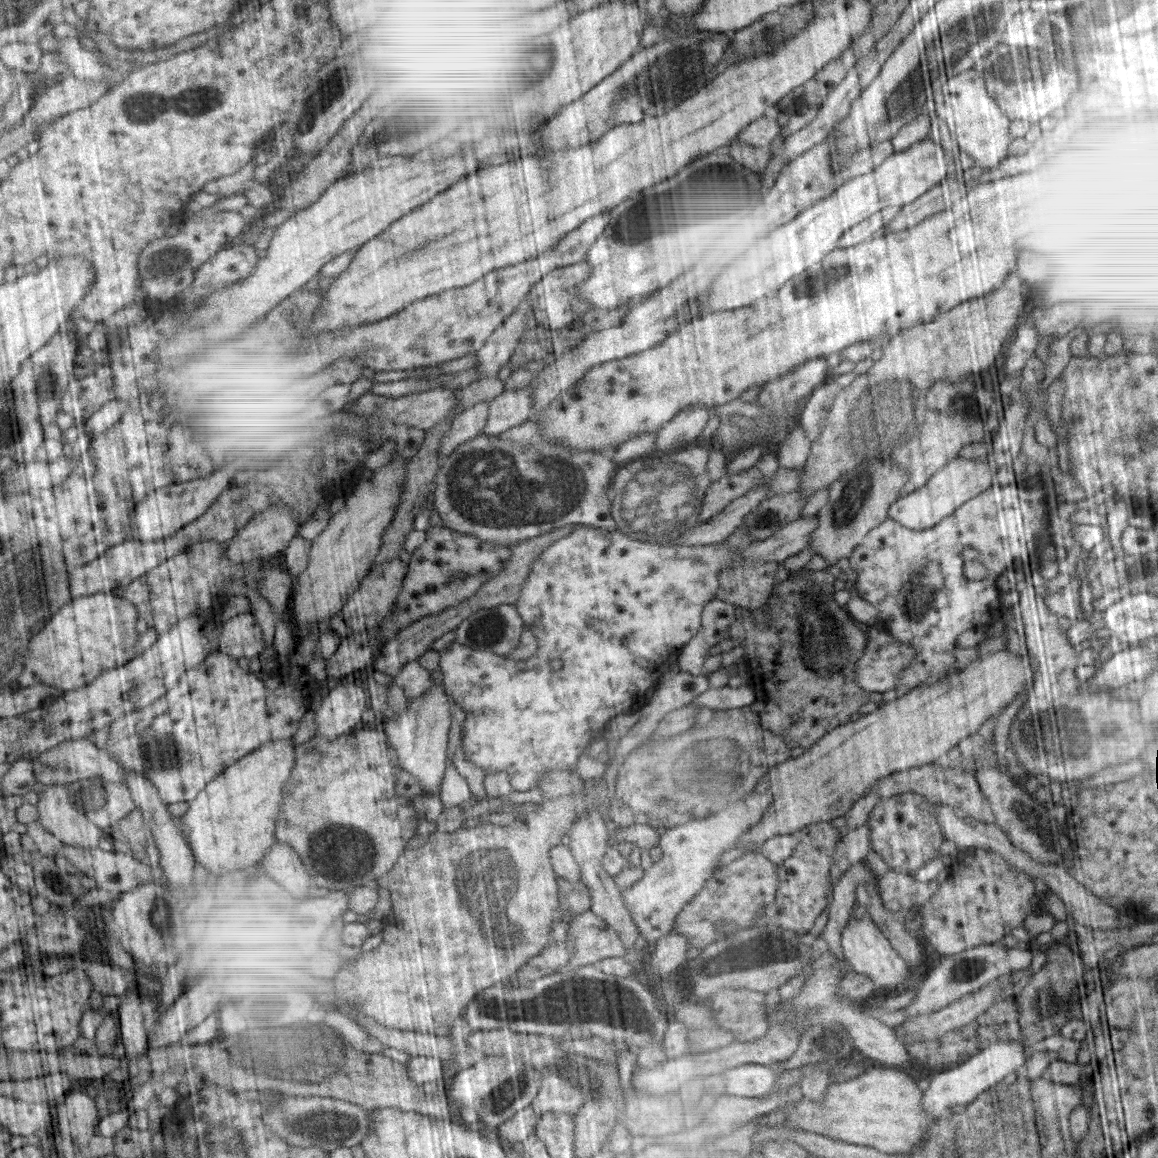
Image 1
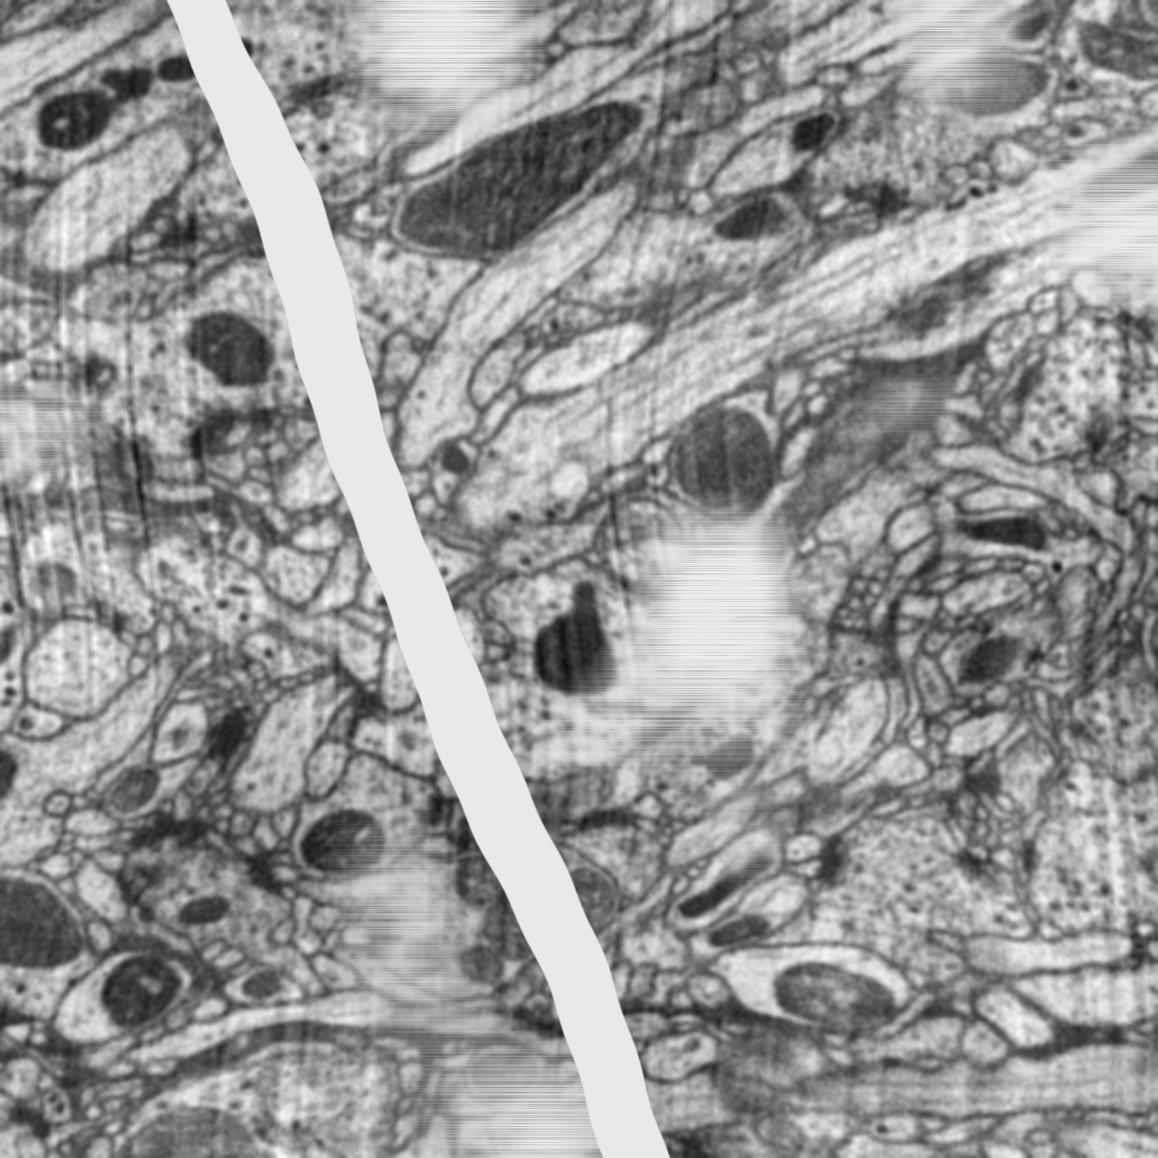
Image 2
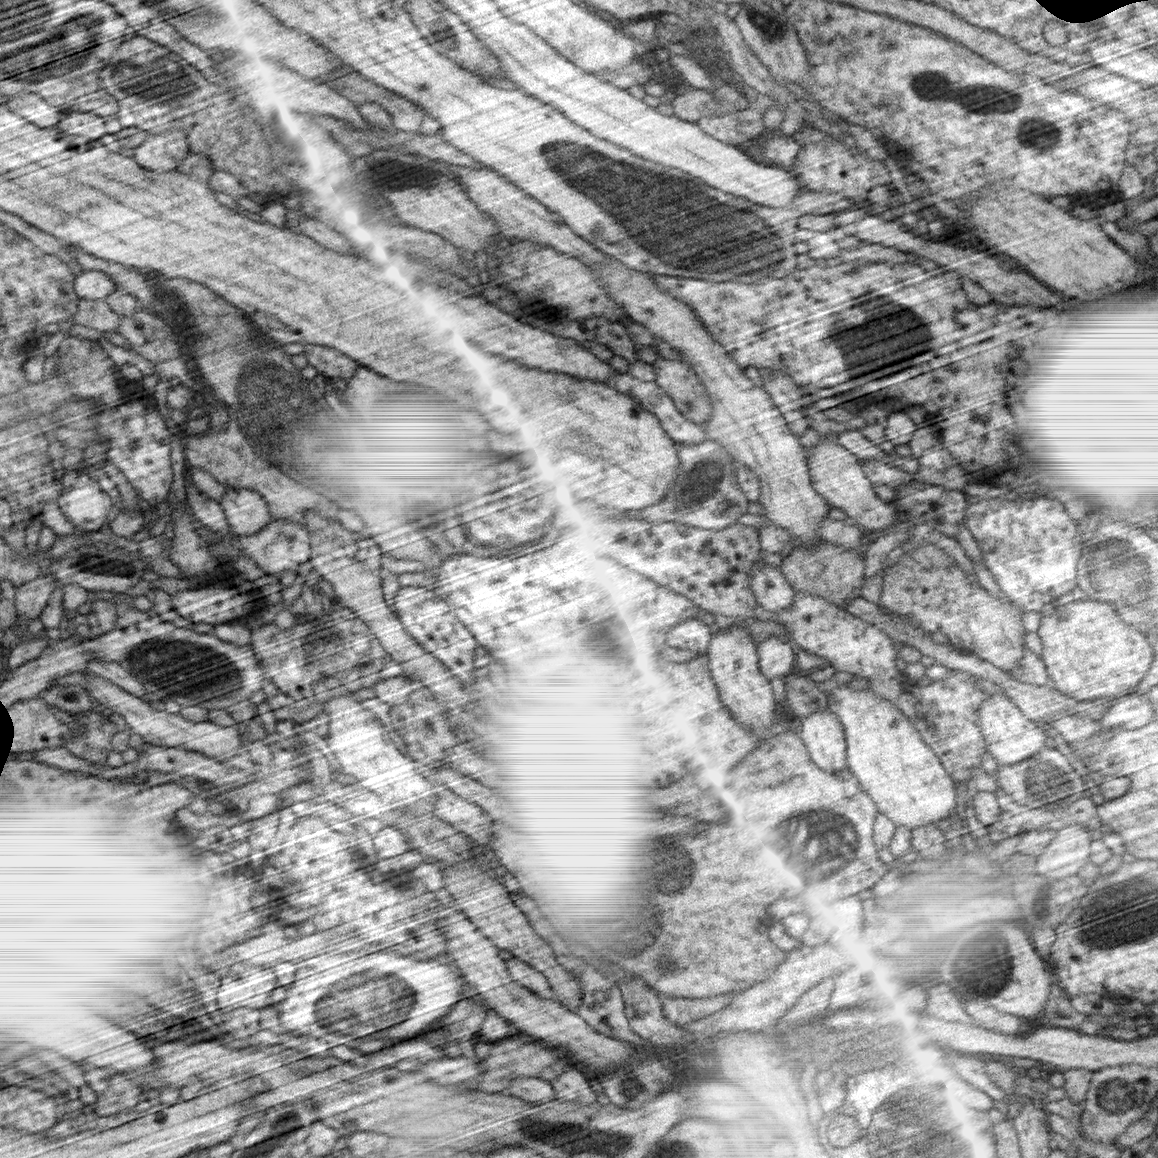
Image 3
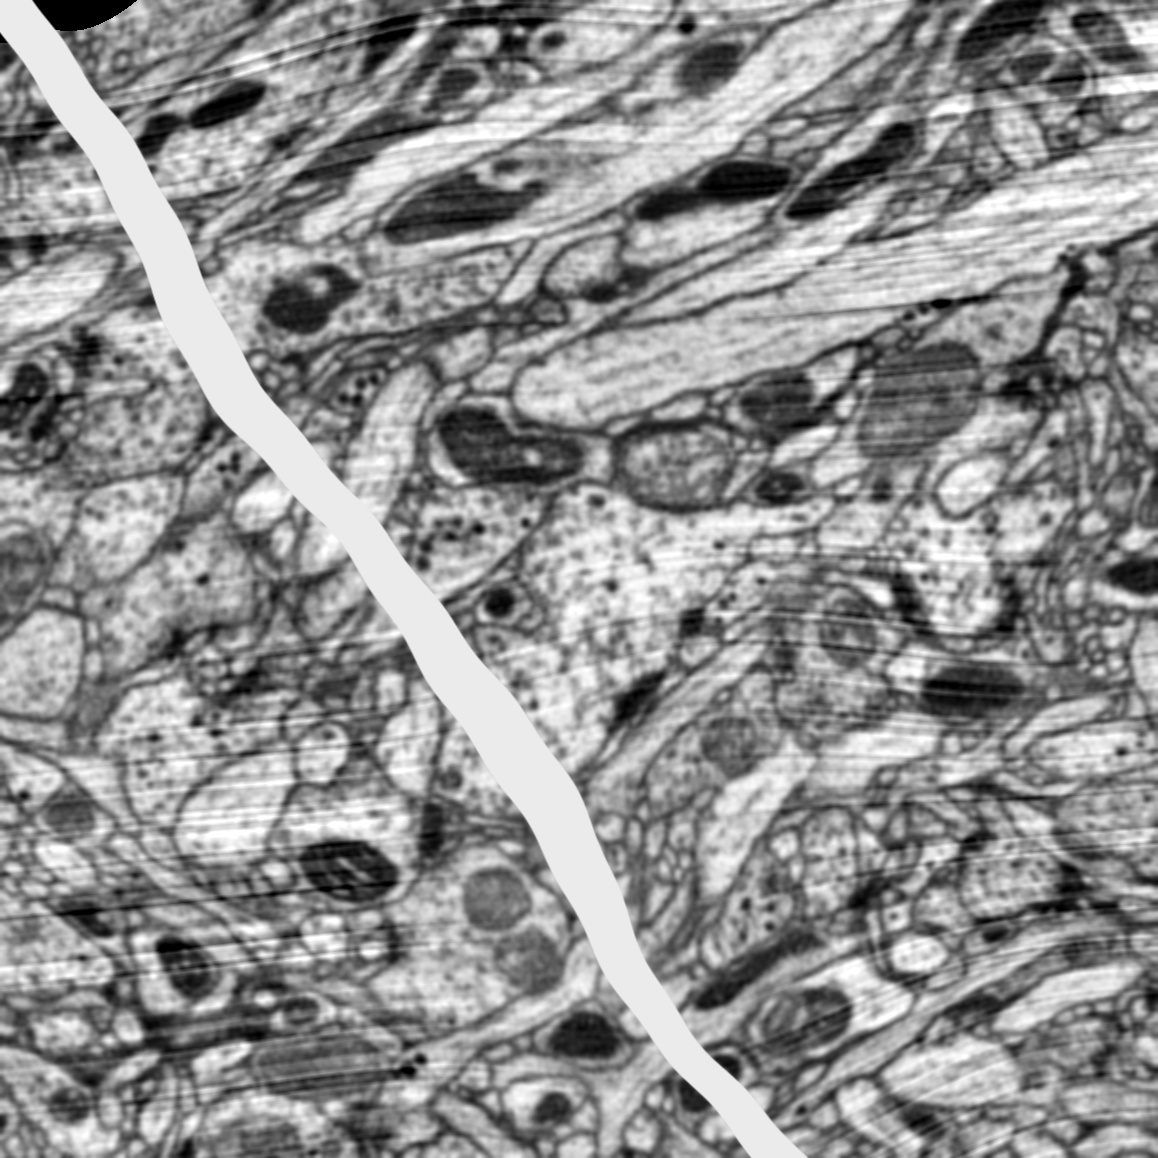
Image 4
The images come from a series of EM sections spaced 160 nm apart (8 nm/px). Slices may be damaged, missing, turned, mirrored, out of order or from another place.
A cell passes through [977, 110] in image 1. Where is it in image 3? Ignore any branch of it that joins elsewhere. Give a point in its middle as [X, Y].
[162, 152]

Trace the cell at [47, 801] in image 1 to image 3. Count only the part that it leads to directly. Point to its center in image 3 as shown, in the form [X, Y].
[1068, 852]

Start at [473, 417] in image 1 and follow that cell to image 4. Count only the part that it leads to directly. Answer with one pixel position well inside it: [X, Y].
[452, 393]

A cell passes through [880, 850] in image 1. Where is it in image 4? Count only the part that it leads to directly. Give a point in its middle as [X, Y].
[923, 822]

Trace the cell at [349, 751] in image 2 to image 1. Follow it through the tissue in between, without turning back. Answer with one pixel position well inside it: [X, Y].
[342, 711]

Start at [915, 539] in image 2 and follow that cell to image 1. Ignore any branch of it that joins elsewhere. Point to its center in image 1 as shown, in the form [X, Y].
[961, 480]

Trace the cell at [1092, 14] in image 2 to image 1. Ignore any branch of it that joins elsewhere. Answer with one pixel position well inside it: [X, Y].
[1149, 73]

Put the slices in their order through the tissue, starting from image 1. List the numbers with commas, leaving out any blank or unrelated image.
1, 4, 3, 2

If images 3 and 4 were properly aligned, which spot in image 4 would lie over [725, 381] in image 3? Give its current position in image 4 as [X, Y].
[439, 335]

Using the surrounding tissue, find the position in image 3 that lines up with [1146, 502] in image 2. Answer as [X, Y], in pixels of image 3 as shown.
[40, 522]

